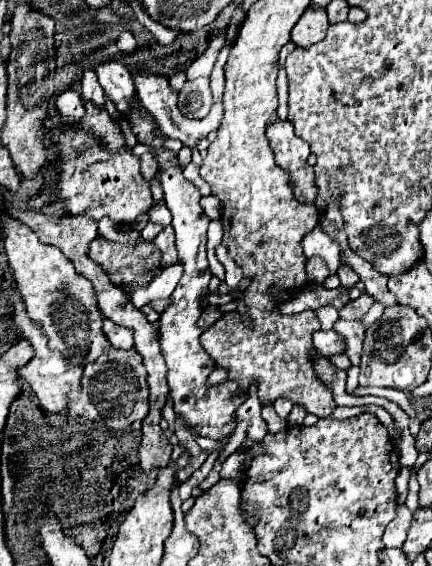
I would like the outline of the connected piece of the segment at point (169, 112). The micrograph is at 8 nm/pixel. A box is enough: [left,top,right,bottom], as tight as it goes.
[132,72,222,148]

